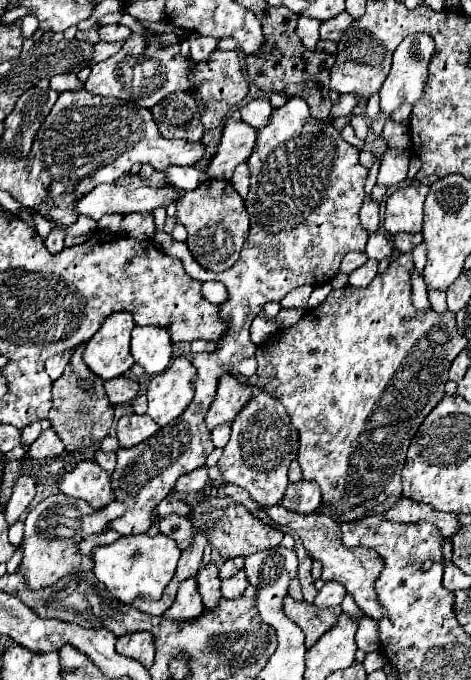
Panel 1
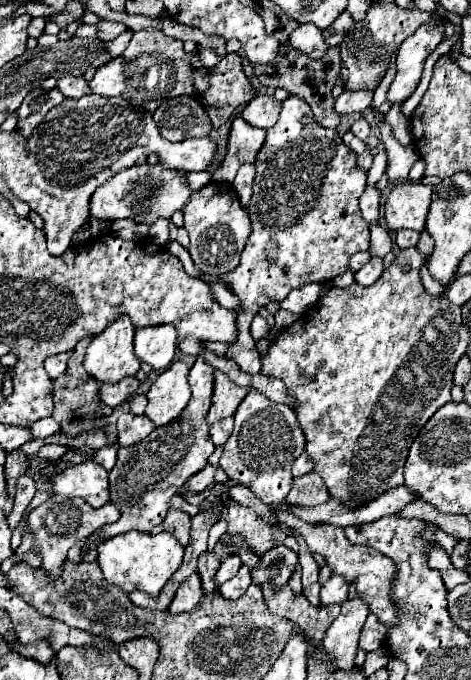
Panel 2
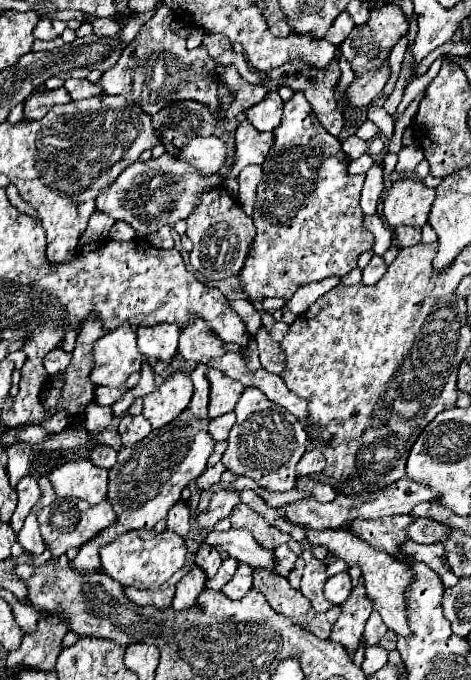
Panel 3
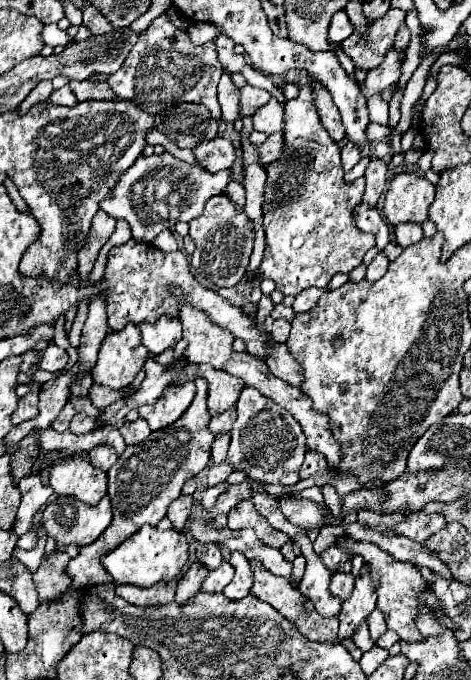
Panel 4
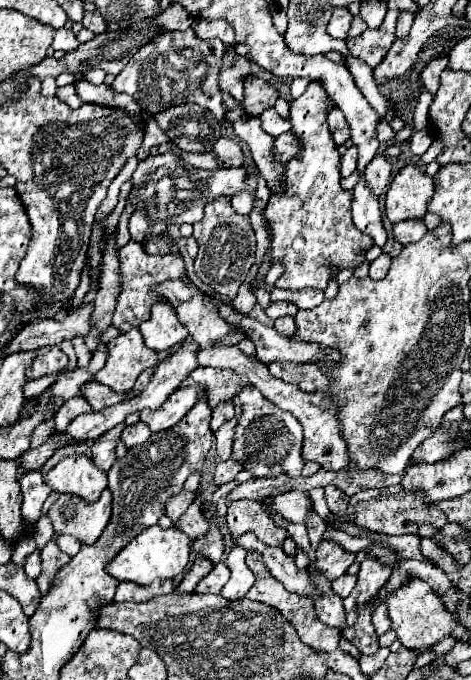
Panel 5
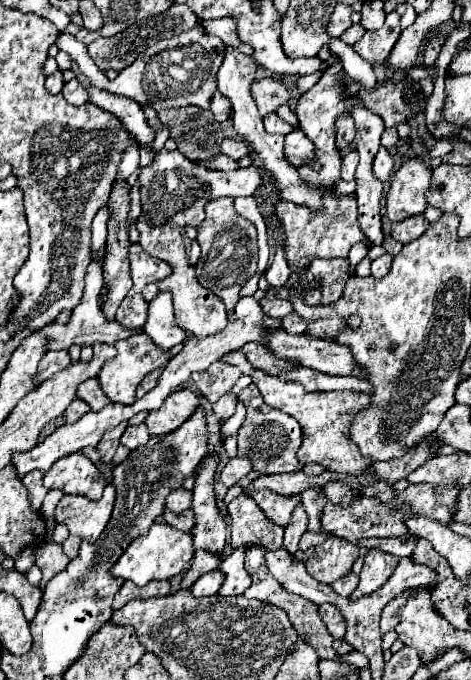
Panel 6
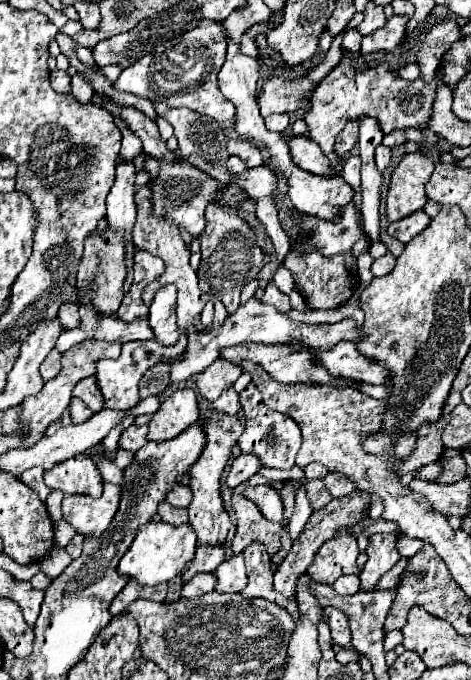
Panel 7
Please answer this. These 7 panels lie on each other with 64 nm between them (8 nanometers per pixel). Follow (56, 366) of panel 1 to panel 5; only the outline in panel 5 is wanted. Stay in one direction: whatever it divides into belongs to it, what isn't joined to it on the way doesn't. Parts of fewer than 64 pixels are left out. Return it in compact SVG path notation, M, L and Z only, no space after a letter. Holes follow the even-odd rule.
M56 346L56 348L40 348L38 358L34 360L34 366L28 370L28 378L42 378L54 372L62 372L68 366L68 356Z

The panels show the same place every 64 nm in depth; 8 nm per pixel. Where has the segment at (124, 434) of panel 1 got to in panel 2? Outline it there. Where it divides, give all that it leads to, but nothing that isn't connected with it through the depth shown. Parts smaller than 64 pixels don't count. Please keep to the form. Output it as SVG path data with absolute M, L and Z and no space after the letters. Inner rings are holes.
M122 414L118 418L118 444L120 446L132 446L146 438L156 426L146 416L134 416L134 414Z

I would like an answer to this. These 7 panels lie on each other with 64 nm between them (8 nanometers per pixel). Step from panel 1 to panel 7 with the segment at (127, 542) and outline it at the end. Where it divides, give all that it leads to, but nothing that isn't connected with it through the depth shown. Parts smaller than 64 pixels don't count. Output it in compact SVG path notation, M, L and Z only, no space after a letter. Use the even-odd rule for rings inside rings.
M148 522L140 526L134 542L128 552L122 556L118 564L118 572L140 580L144 586L156 586L162 582L170 582L176 574L180 574L188 562L194 558L196 550L196 532L190 524L166 524L166 522Z

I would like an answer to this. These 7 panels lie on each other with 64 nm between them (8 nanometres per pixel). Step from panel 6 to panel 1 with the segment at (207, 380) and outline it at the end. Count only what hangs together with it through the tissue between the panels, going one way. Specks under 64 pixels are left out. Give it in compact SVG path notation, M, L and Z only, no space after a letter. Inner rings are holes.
M232 374L220 376L216 398L206 414L208 428L212 430L212 428L216 428L216 424L232 422L234 416L240 412L240 408L244 408L244 404L258 392L260 390L256 386L240 384L236 378L232 378Z

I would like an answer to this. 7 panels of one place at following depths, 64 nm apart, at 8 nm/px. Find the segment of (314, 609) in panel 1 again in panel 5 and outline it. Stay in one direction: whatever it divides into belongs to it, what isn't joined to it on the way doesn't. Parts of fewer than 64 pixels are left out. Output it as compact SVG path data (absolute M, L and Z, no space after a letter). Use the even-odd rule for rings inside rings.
M250 550L248 556L246 556L246 564L248 564L248 568L254 572L254 576L256 576L254 586L252 586L250 592L246 594L250 600L258 600L258 602L264 602L264 604L274 606L276 610L280 610L280 612L290 620L290 624L296 628L298 638L300 638L304 644L308 644L314 652L334 652L334 650L338 648L338 640L340 640L342 632L336 632L336 628L328 628L324 622L318 620L318 616L316 616L316 612L314 612L314 602L312 602L312 600L300 598L300 596L288 592L276 578L272 578L270 572L268 572L268 568L266 568L266 564L264 564L264 560L262 560L262 556L260 556L258 552L252 552L252 550Z

